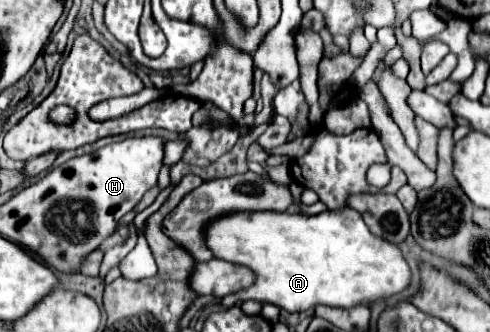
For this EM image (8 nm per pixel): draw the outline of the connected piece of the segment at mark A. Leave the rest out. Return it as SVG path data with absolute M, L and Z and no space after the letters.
M344 207L344 209L338 209L338 211L324 211L324 213L318 213L318 215L306 215L306 213L276 213L276 211L234 211L234 213L226 213L226 215L220 215L220 219L214 219L208 223L208 227L204 227L204 243L206 247L214 253L214 257L218 259L224 259L228 263L234 263L234 265L244 265L248 267L256 279L250 287L244 287L232 295L226 295L222 299L222 305L224 307L232 307L236 303L244 303L244 301L260 301L260 303L274 303L276 307L280 309L286 309L290 313L296 313L296 311L306 311L310 307L316 307L316 305L328 305L328 307L354 307L354 305L368 305L370 301L376 301L376 299L384 299L384 297L390 297L390 295L396 295L400 291L404 291L410 283L410 267L408 263L404 261L400 249L394 245L394 243L386 243L384 239L378 239L376 235L372 235L362 219L362 215L358 215L358 211L350 209L350 207Z

